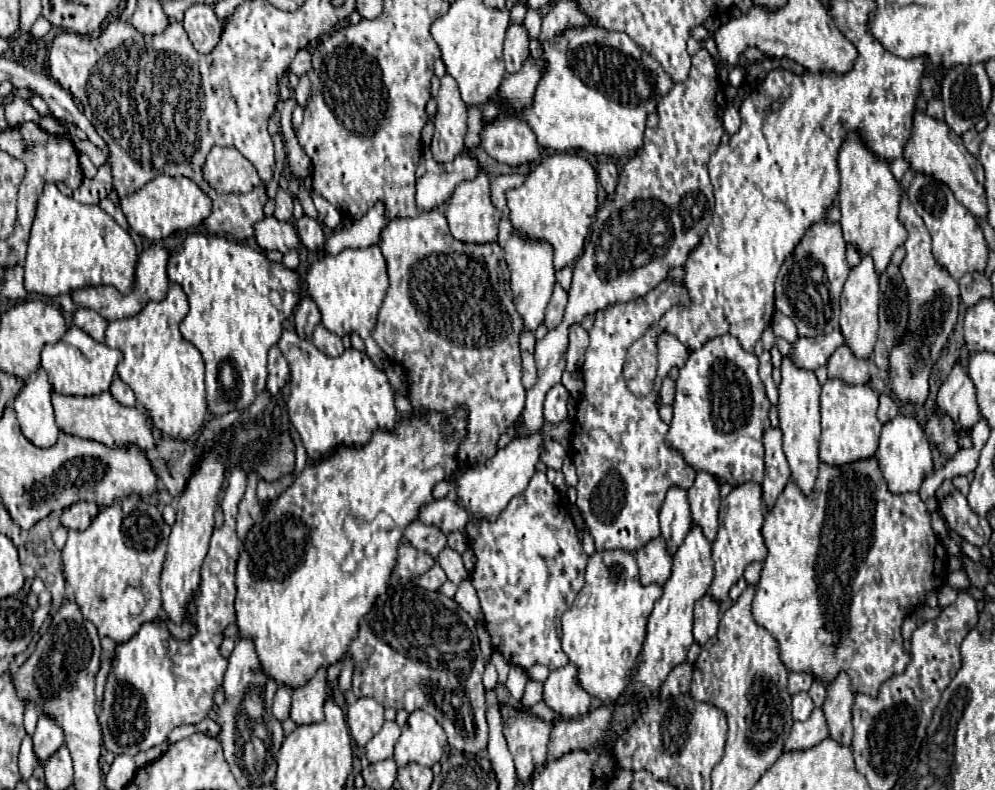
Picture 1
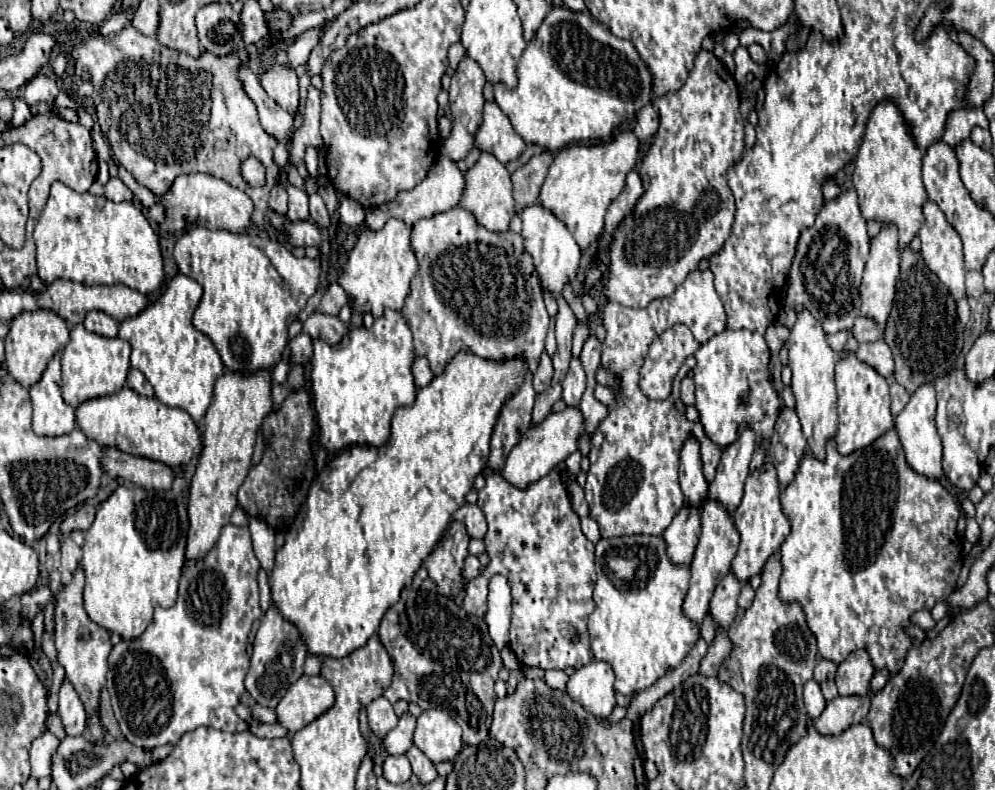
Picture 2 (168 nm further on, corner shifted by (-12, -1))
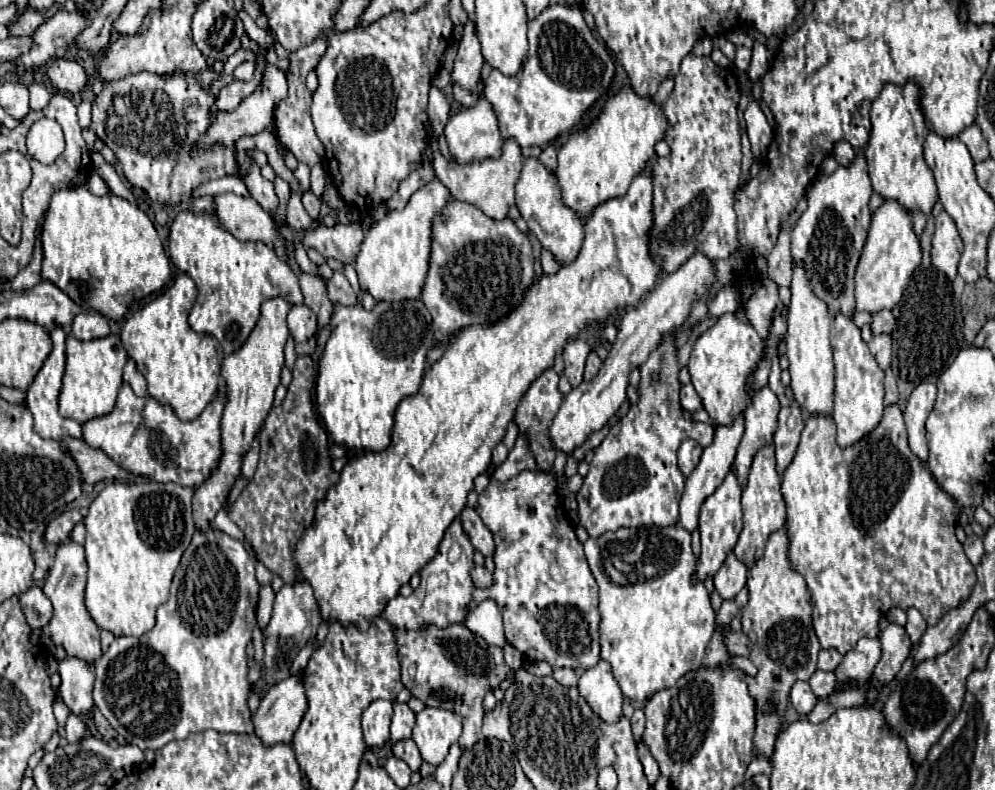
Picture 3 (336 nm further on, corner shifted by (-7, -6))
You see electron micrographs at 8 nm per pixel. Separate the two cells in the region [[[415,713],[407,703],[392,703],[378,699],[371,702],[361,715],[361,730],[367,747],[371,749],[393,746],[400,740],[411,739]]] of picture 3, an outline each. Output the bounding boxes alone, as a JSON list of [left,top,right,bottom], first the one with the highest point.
[[361,699,393,749],[390,701,415,746]]

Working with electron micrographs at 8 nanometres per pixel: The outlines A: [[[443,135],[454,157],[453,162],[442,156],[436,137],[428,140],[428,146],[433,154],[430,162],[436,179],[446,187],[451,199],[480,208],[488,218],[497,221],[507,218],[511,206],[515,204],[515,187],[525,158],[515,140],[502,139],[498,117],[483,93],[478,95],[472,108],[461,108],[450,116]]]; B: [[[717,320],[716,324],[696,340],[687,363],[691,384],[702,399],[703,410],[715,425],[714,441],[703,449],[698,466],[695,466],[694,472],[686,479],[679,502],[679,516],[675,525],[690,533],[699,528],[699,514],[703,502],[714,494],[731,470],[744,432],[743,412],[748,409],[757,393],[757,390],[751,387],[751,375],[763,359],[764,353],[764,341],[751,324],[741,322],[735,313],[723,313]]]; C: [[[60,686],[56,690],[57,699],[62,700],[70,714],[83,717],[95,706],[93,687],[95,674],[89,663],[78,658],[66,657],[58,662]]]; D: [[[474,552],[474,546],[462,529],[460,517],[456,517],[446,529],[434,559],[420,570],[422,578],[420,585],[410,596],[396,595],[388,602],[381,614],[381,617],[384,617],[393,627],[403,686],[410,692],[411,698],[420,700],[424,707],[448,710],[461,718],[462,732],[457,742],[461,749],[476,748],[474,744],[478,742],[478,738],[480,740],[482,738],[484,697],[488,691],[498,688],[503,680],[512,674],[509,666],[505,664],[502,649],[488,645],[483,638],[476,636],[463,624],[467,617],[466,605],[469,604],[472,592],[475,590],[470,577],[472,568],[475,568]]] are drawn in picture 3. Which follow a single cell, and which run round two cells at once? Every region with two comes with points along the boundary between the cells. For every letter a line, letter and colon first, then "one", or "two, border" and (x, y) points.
A: two, border (504, 139), (501, 153), (497, 158), (485, 157), (469, 163), (454, 161)
B: two, border (742, 415), (740, 414), (729, 425), (715, 426)
C: one
D: two, border (462, 623), (453, 622), (443, 627), (428, 623), (416, 628), (393, 628)

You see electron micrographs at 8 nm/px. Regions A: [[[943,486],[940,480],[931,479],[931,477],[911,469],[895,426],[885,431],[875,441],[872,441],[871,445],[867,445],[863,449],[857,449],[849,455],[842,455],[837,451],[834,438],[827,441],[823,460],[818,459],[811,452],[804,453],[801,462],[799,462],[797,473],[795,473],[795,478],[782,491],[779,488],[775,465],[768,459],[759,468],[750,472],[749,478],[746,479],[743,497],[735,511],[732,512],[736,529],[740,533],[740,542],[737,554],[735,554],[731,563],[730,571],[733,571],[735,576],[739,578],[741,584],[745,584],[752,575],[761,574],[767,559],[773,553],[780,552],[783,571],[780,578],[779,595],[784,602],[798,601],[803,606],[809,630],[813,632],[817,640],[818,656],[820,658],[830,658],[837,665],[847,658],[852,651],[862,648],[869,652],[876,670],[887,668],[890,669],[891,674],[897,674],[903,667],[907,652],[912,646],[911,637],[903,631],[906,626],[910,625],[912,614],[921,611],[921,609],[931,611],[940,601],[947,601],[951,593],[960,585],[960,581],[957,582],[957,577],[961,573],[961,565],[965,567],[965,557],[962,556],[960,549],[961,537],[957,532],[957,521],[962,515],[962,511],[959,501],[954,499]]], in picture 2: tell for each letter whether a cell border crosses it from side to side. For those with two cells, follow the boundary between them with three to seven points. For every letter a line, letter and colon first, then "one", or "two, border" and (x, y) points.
A: two, border (781, 491), (779, 493), (779, 502), (789, 520), (790, 530), (780, 544), (780, 551)

